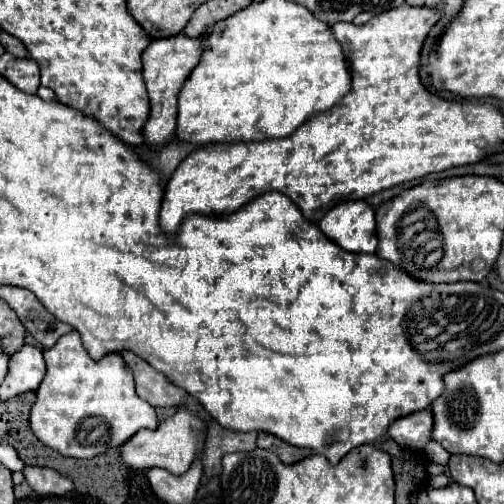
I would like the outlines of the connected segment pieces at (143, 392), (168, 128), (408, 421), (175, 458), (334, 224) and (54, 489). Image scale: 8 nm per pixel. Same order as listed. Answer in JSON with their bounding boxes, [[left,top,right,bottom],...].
[[121,351,187,407],[141,35,201,151],[389,411,433,451],[119,409,205,475],[319,201,377,253],[23,467,73,495]]

